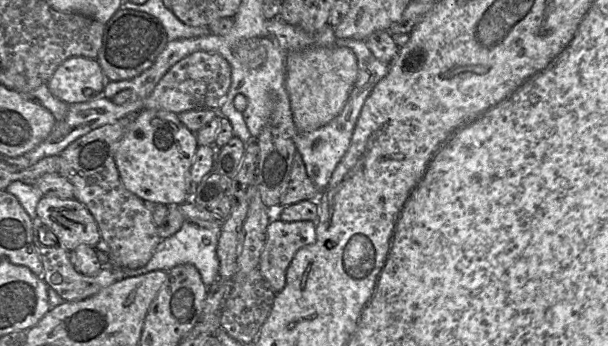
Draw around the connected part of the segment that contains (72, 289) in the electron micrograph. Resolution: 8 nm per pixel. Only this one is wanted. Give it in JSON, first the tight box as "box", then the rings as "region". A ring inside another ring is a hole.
{"box":[32,217,127,302],"region":[[[36,217],[32,222],[33,240],[38,248],[44,267],[42,279],[48,288],[52,288],[65,302],[84,300],[95,295],[103,288],[125,278],[123,270],[127,268],[119,268],[117,266],[104,266],[94,276],[86,276],[77,272],[70,261],[70,252],[59,244],[59,240],[54,232],[39,217]]]}

